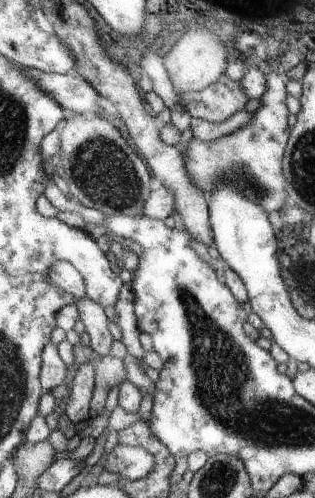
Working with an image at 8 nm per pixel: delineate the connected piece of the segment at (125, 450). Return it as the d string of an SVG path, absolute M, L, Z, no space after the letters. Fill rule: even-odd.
M117 444L105 458L104 470L131 481L145 479L156 466L156 458L142 447Z

